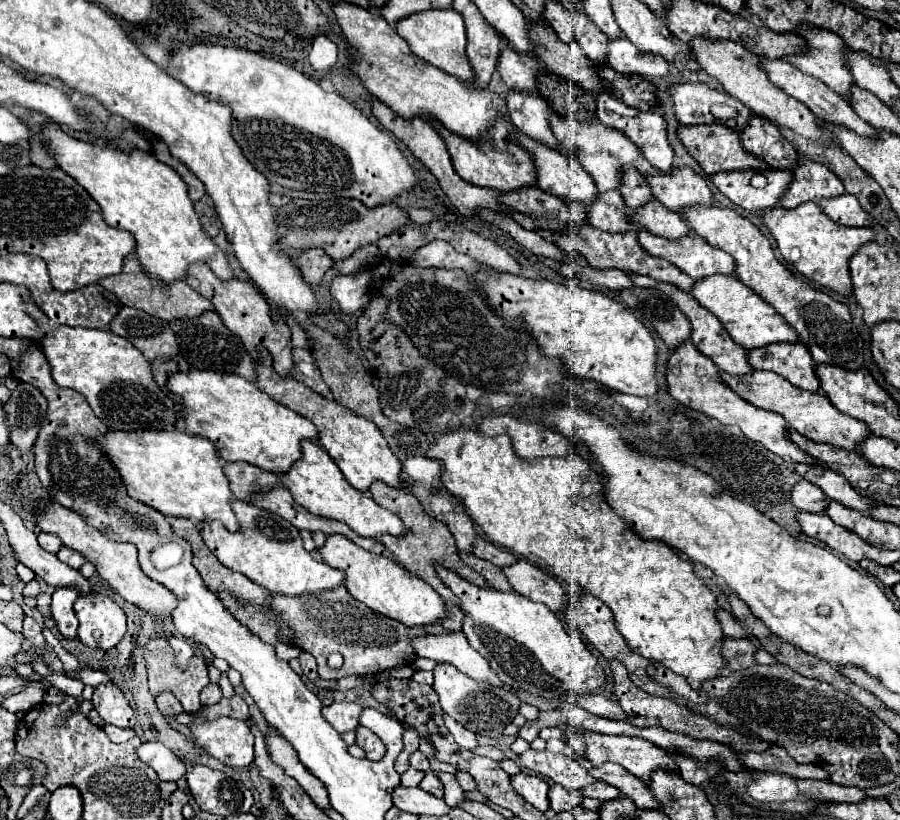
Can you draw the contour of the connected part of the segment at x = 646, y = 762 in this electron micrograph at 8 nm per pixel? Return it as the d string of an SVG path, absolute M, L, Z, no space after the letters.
M562 727L562 731L566 735L570 735L572 731L578 731L584 741L586 741L586 759L592 763L592 765L600 765L600 763L618 763L622 765L626 771L630 771L632 775L636 775L638 779L642 779L644 783L650 781L650 775L654 769L658 767L666 767L670 771L678 771L676 765L674 765L674 759L660 747L656 747L654 743L648 743L646 739L640 739L640 737L610 737L610 735L602 735L602 733L592 733L592 731L584 731L584 729L574 729L574 727Z

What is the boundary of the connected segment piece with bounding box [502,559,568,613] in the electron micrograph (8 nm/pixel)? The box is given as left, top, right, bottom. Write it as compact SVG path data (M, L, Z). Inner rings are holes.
M518 559L512 567L502 567L502 573L520 595L544 603L550 611L562 611L566 607L566 591L558 585L554 577L544 573L540 567Z

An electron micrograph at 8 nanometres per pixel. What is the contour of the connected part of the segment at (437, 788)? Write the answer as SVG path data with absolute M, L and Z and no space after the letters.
M428 771L428 773L426 773L426 777L420 781L420 785L418 785L418 787L420 787L420 789L424 789L424 791L428 791L428 793L432 793L434 797L442 797L442 793L444 793L440 779L438 779L432 771Z

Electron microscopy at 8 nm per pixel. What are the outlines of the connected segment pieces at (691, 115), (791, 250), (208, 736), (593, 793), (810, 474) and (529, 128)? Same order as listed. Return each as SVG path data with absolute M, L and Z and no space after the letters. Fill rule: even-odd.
M696 81L696 83L672 83L666 91L674 101L674 113L676 113L676 119L680 125L716 123L716 117L710 113L710 107L714 103L726 103L726 105L738 109L738 117L724 121L734 131L742 131L752 115L752 111L746 105L742 105L738 99L730 97L724 91L716 91L700 81Z
M800 203L796 209L784 209L780 205L760 211L764 225L778 243L778 251L784 261L794 267L804 277L816 281L822 287L828 287L840 295L852 295L852 279L848 273L848 259L864 243L874 239L870 227L846 227L834 223L828 215L822 213L818 203Z
M194 715L194 725L190 729L196 737L196 747L224 765L248 767L254 761L254 735L244 721L232 717L202 721Z
M596 781L592 783L592 787L584 787L582 791L584 797L592 797L592 799L598 799L598 801L608 801L608 799L616 799L620 797L620 791L608 783L602 783L602 781Z
M794 463L794 471L802 479L820 487L828 499L844 503L846 507L852 507L856 511L868 511L874 505L870 497L862 497L860 493L856 493L854 487L846 479L842 479L842 475L836 471L828 471L820 465L808 465L808 463Z
M510 91L506 99L508 99L508 117L522 133L552 149L562 151L562 145L550 131L548 103L540 95L524 95L518 91Z

